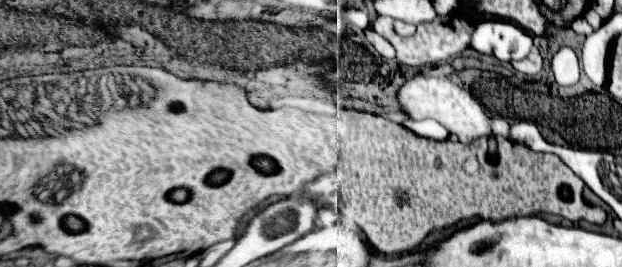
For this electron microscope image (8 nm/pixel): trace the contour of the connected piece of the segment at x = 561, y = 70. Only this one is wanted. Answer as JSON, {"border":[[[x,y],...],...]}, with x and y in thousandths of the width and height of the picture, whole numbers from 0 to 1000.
{"border":[[[902,180],[886,225],[886,255],[889,255],[892,300],[899,322],[921,322],[931,307],[934,255],[931,255],[931,225],[918,180]]]}

